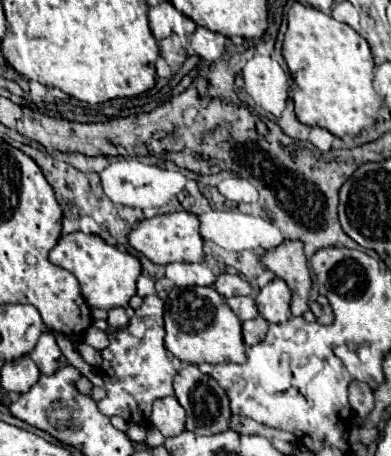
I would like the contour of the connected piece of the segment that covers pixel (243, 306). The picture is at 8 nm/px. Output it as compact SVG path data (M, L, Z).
M234 296L234 298L228 298L226 304L232 308L232 312L244 322L244 320L252 320L254 316L258 316L258 310L256 310L256 302L254 298L250 296Z

